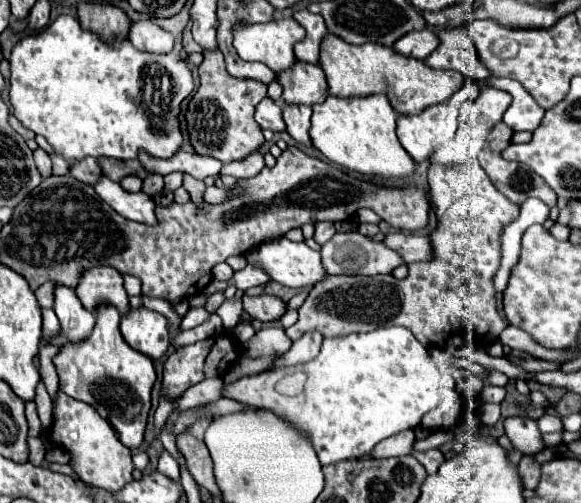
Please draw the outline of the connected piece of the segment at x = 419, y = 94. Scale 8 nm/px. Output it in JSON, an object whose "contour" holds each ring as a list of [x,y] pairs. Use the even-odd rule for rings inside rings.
{"contour":[[[332,34],[324,36],[320,66],[328,78],[328,94],[336,98],[358,98],[384,92],[400,116],[416,116],[434,104],[446,102],[462,88],[466,78],[454,70],[432,70],[422,60],[396,54],[388,46],[348,44]]]}

